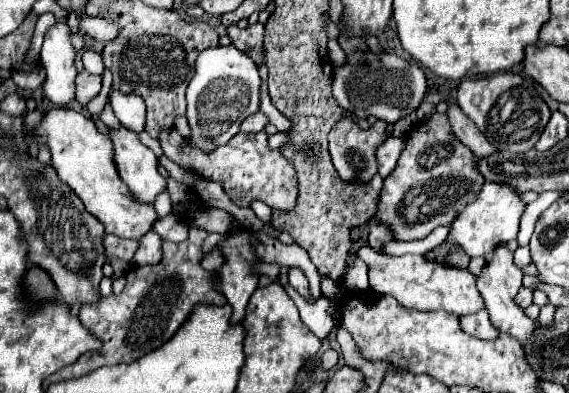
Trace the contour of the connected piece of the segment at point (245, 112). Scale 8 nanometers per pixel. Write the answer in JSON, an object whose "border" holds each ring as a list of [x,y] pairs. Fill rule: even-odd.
{"border":[[[219,46],[203,50],[197,56],[195,78],[187,86],[187,120],[191,126],[189,142],[205,152],[227,144],[239,132],[239,124],[259,110],[259,84],[257,64],[237,48]]]}

